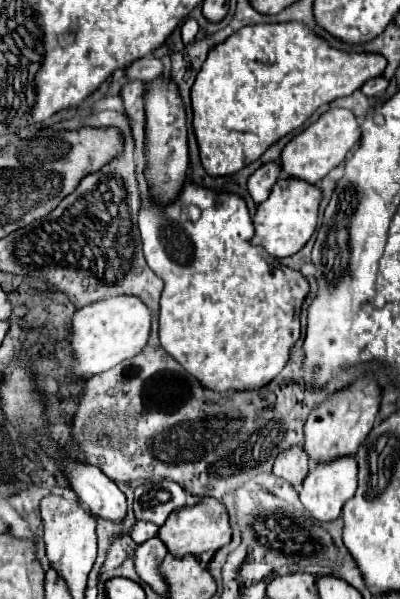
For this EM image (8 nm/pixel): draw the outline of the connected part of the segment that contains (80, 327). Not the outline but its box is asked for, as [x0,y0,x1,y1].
[72,294,152,378]

